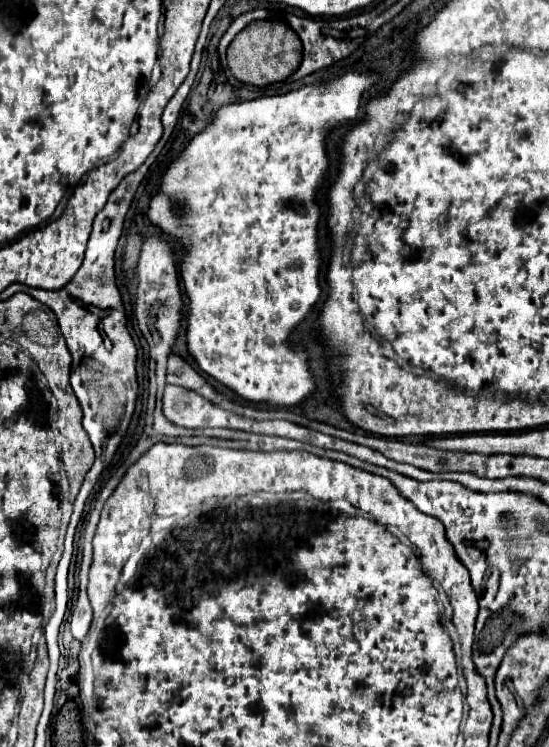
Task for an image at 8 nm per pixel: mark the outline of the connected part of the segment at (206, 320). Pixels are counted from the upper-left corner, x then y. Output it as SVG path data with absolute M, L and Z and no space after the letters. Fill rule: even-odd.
M347 73L327 85L223 105L207 129L197 133L169 165L159 195L151 199L149 221L183 243L181 277L189 297L189 351L205 373L247 401L297 405L313 391L307 353L287 345L287 337L321 295L315 195L329 165L323 139L331 127L357 117L361 95L375 79L375 75Z

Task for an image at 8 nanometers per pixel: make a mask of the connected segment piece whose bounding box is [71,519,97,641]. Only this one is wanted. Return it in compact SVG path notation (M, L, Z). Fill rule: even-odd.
M93 519L85 529L83 559L81 559L81 571L79 571L79 595L77 595L77 601L75 601L73 611L71 611L71 633L79 641L87 635L87 631L91 627L91 617L93 617L93 609L91 609L91 603L87 599L87 583L89 583L87 575L89 575L89 567L93 561L91 541L93 541L95 529L97 529L97 519Z

